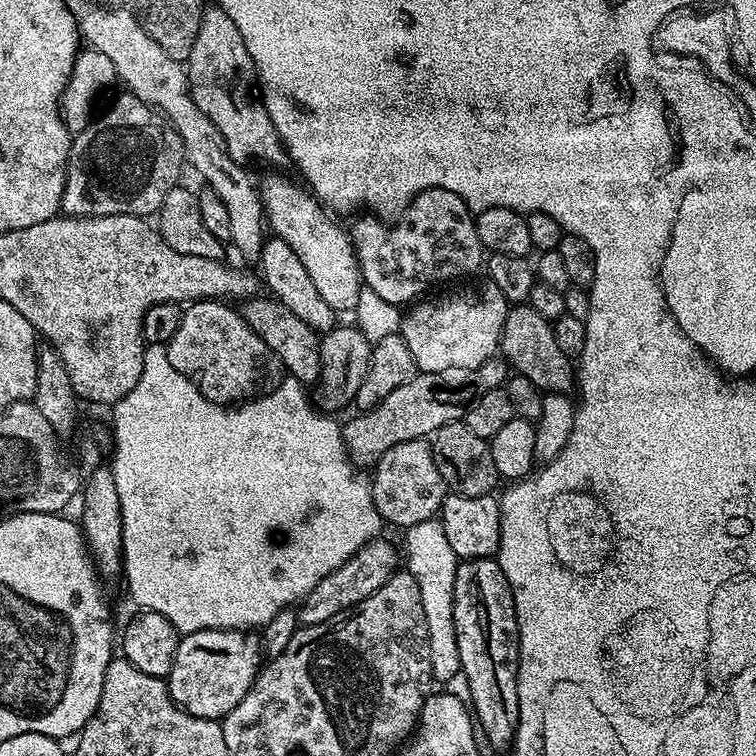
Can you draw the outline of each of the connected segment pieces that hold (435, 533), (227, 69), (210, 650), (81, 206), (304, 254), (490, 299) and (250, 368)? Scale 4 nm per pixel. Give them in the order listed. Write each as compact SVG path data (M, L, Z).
M438 520L418 523L405 531L404 564L416 577L422 595L422 610L426 615L427 634L430 638L431 672L437 682L448 682L461 673L458 658L457 634L453 622L454 575L459 557L456 557Z
M219 6L205 7L193 49L186 61L186 71L194 103L210 122L214 122L214 126L218 126L218 134L222 134L230 158L243 165L247 165L248 160L261 160L264 164L285 163L286 149L260 98L250 50L246 50L238 26L234 26Z
M207 628L201 632L189 632L181 635L180 645L174 654L174 666L166 677L168 693L182 710L198 718L220 722L226 714L230 714L230 710L234 710L234 706L238 706L238 702L242 702L242 698L246 698L261 667L262 640L259 635L235 628Z
M127 90L121 91L121 93L121 96L109 106L108 113L105 116L97 115L94 122L86 126L86 130L77 132L72 136L72 145L68 147L68 166L64 178L64 193L60 203L61 209L69 216L142 216L148 218L151 217L151 212L152 215L159 213L162 198L166 198L166 194L170 194L170 190L181 183L180 171L186 168L182 138L172 129L167 119L161 116L155 108L144 102L142 98L138 98L133 92Z
M264 176L258 180L258 191L271 235L282 238L286 246L290 246L290 250L298 254L298 262L306 266L306 274L310 274L310 279L314 281L318 294L322 294L326 306L333 308L337 314L351 313L362 291L362 269L353 237L349 233L347 236L331 220L333 217L303 183L295 184L280 176Z
M483 283L436 296L433 300L421 299L403 313L399 335L403 336L406 346L410 346L410 354L414 354L420 372L473 368L497 355L510 305L498 286Z
M223 299L194 300L181 311L178 330L167 342L170 366L195 384L203 396L216 404L236 406L255 400L282 379L279 360L250 330L239 311Z

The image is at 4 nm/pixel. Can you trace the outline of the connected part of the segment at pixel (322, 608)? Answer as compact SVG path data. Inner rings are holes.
M375 538L359 549L338 570L332 571L322 578L322 581L306 596L297 609L297 619L301 625L308 627L322 622L336 619L352 609L381 588L389 577L397 571L400 554L399 551L383 538Z

